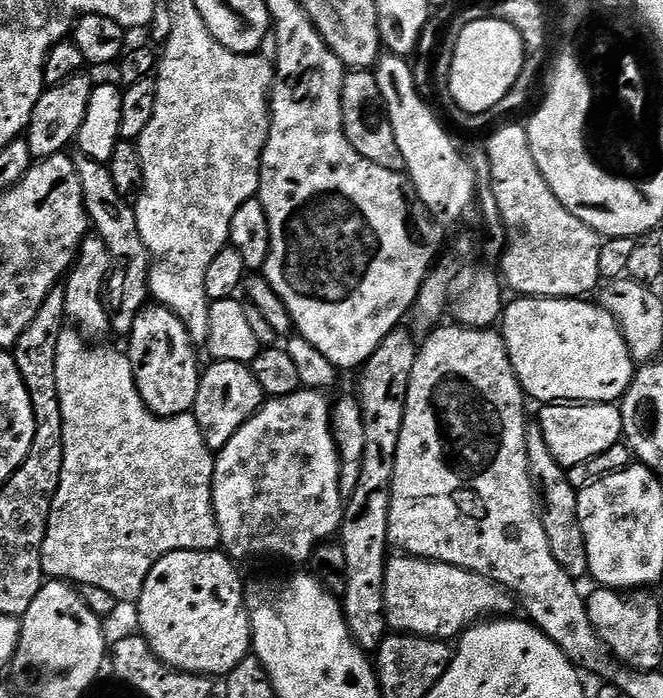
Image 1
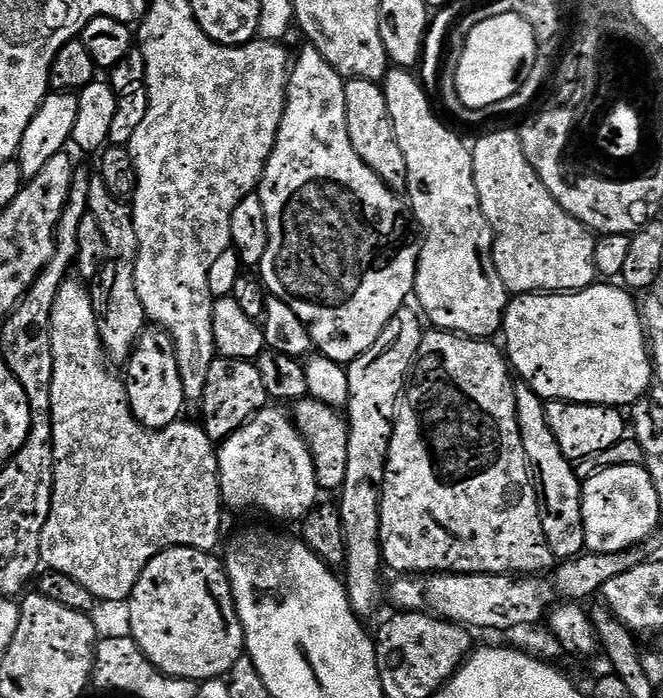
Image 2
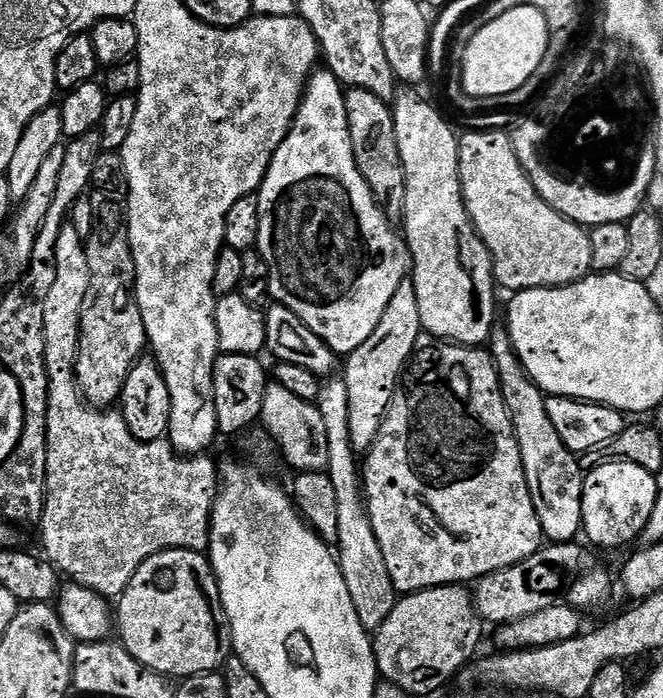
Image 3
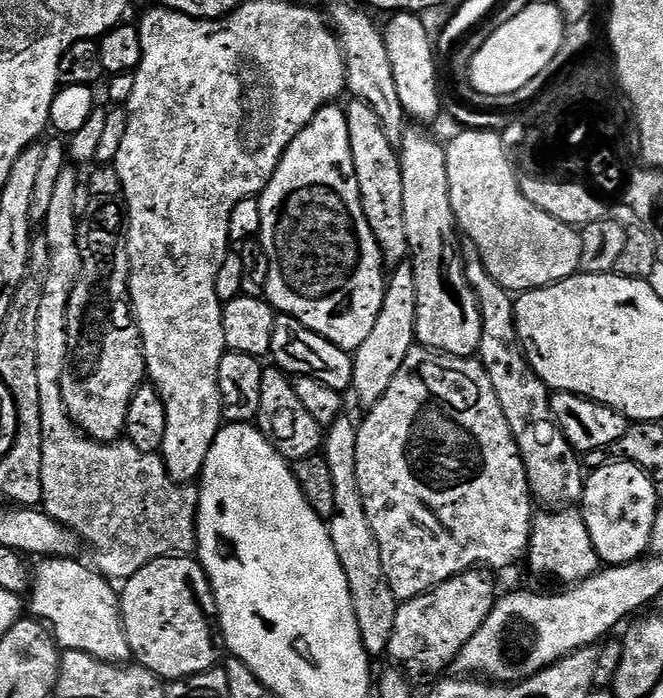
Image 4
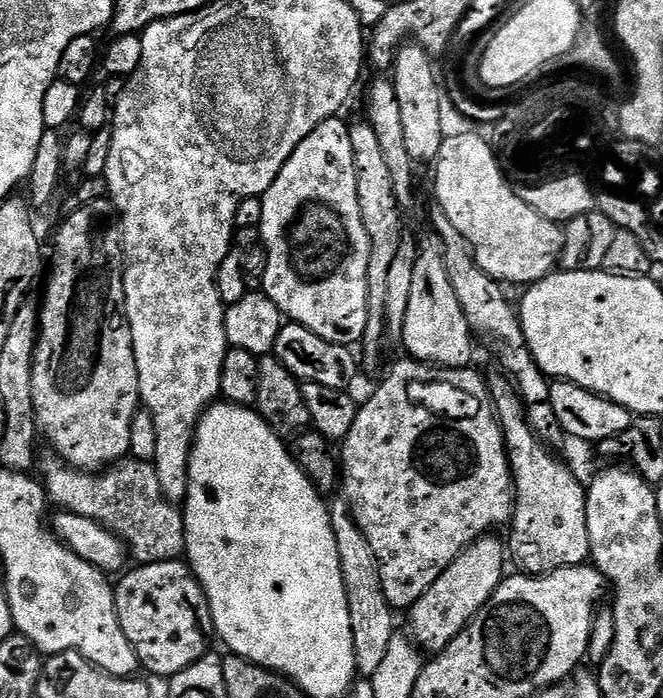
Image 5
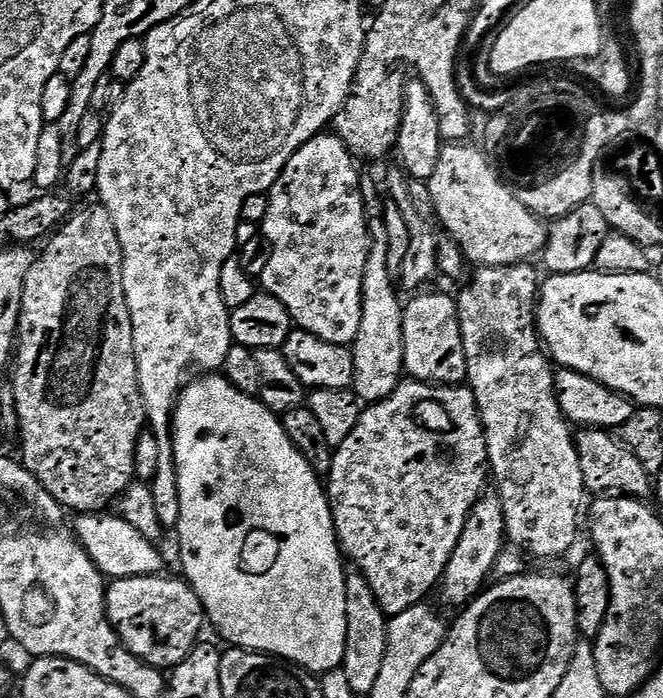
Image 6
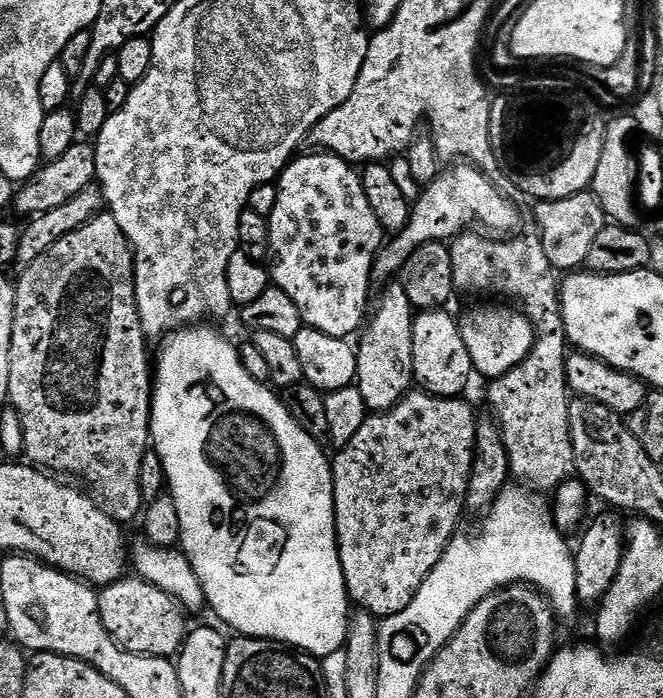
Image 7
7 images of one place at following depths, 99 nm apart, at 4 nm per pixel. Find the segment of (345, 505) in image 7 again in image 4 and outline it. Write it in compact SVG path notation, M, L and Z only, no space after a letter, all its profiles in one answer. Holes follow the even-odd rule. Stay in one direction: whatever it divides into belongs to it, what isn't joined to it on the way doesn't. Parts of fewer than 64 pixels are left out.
M414 346L410 354L406 354L402 370L394 374L394 382L390 382L386 394L382 394L382 398L378 398L378 402L365 412L368 413L365 414L364 421L361 419L358 424L358 490L362 490L362 506L366 506L366 518L370 518L374 538L378 538L378 550L382 554L382 570L386 574L386 582L390 582L390 590L397 601L403 602L422 596L451 576L469 572L471 568L508 568L519 556L521 559L527 553L534 517L532 487L528 484L528 471L514 442L514 434L510 434L510 422L506 422L506 414L502 414L502 406L494 395L494 386L490 386L490 374L486 374L479 359L471 356L447 356L444 352L433 352L430 348Z

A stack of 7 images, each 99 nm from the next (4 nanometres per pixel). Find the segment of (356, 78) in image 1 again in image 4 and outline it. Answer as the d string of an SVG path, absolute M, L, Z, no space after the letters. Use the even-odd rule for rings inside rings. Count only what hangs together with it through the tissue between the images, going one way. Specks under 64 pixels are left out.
M349 99L344 113L346 114L346 130L350 130L350 150L354 158L354 174L358 178L358 190L362 198L362 210L366 214L366 222L370 222L370 230L374 230L374 238L384 255L385 265L395 266L409 259L408 239L406 238L406 218L402 206L402 166L397 145L386 138L386 130L382 130L382 122L378 122L378 114L370 110L370 106L361 100Z

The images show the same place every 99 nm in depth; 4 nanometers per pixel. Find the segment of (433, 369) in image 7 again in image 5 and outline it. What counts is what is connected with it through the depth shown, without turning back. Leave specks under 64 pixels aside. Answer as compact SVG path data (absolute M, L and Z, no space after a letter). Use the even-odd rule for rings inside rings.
M421 243L418 248L416 265L414 266L414 283L410 289L410 307L406 310L406 322L404 323L404 335L402 343L409 357L421 360L423 364L435 364L438 368L467 368L472 361L472 342L474 333L468 325L468 318L462 310L462 302L458 300L458 294L454 292L454 286L450 284L450 274L446 274L446 262L439 243Z

